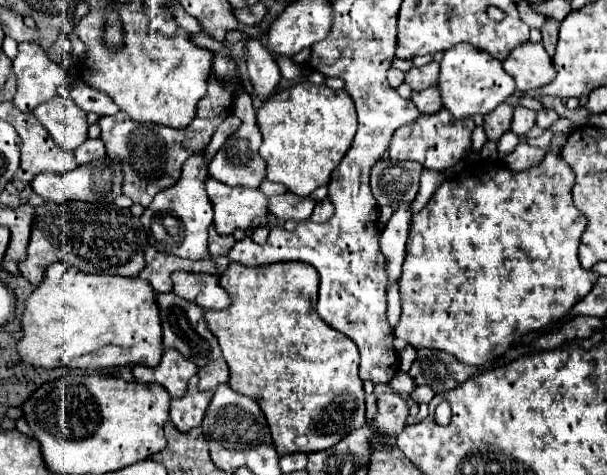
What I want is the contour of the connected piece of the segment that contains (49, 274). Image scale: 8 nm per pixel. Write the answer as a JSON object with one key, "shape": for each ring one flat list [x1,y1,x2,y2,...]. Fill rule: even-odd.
{"shape":[[55,262,47,268,45,280,33,290,25,302,23,338,17,352,33,366,41,368,111,368,111,366,157,366,163,356,161,320,157,294,143,278,125,278,109,274,85,274,65,262]]}

